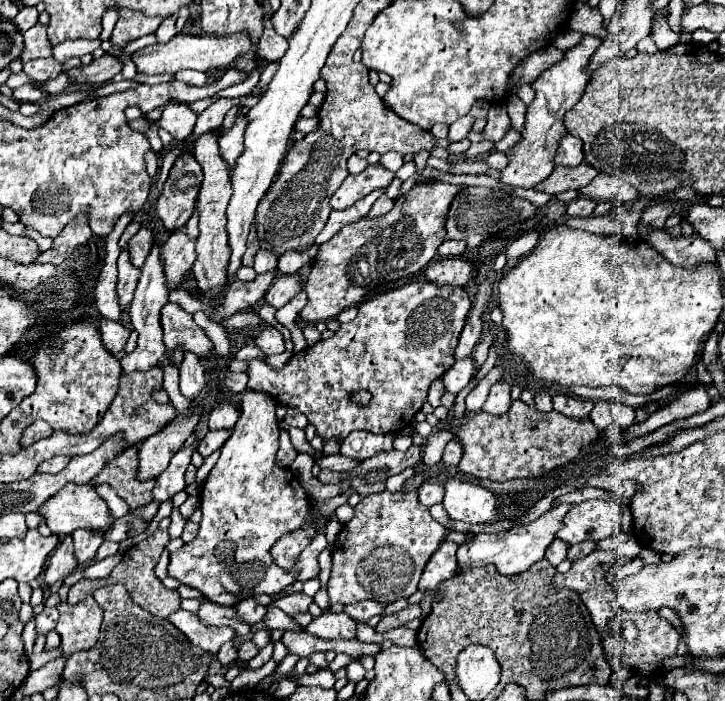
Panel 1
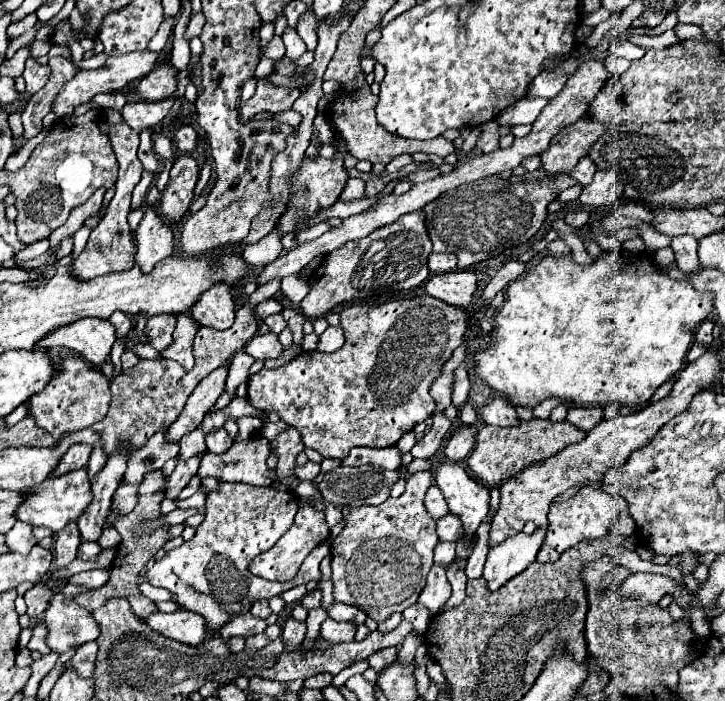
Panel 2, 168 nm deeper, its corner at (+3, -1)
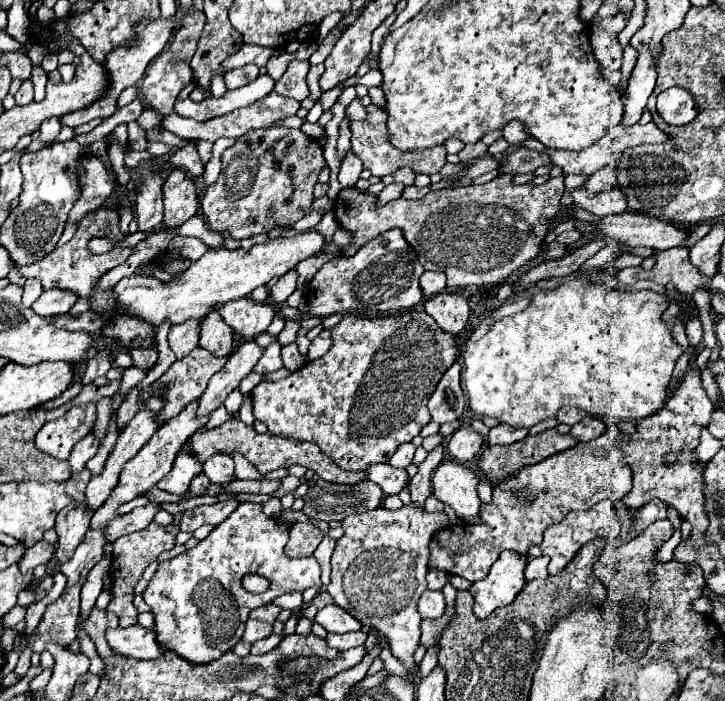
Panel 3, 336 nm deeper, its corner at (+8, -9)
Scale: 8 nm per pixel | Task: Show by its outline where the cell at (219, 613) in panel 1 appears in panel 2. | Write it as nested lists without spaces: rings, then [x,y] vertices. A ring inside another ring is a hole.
[[[247,612],[247,614],[239,614],[239,616],[235,616],[233,620],[229,620],[227,624],[223,624],[223,626],[219,628],[219,636],[221,636],[223,640],[231,640],[231,638],[235,638],[235,636],[249,638],[249,636],[253,636],[253,634],[263,632],[265,628],[267,628],[265,620],[255,618],[255,616],[251,616],[251,614]]]

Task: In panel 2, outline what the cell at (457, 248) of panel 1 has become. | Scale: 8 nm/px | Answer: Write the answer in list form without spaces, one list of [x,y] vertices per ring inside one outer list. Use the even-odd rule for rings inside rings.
[[[433,252],[429,256],[431,274],[443,274],[443,272],[451,272],[455,268],[457,268],[457,256],[455,254],[437,254],[437,252]]]

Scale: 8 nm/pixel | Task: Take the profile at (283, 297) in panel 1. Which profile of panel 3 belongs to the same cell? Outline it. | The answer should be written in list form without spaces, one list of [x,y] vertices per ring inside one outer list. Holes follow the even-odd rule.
[[[238,298],[226,304],[214,306],[214,310],[224,318],[224,322],[238,334],[242,340],[250,340],[266,332],[268,324],[274,318],[274,308],[270,304],[254,302],[252,298]]]

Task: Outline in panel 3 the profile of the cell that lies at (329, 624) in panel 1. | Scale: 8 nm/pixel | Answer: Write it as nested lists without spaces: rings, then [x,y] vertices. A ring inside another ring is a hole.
[[[358,630],[358,632],[348,632],[348,634],[328,634],[326,642],[328,642],[330,648],[334,648],[338,652],[344,652],[344,650],[362,646],[366,642],[366,632]]]

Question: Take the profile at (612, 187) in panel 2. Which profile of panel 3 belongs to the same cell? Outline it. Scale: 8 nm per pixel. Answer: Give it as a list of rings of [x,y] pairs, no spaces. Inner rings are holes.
[[[608,166],[608,168],[594,172],[592,176],[588,176],[588,180],[584,184],[584,188],[592,194],[614,190],[616,186],[618,186],[618,182],[616,182],[616,168],[614,166]]]

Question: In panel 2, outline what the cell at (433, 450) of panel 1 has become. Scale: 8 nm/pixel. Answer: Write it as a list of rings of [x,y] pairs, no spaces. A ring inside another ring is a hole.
[[[415,472],[399,498],[379,506],[351,508],[343,532],[331,542],[331,580],[335,602],[361,608],[373,620],[385,620],[391,612],[403,612],[415,604],[433,566],[433,548],[439,542],[435,520],[423,506],[431,472]]]

